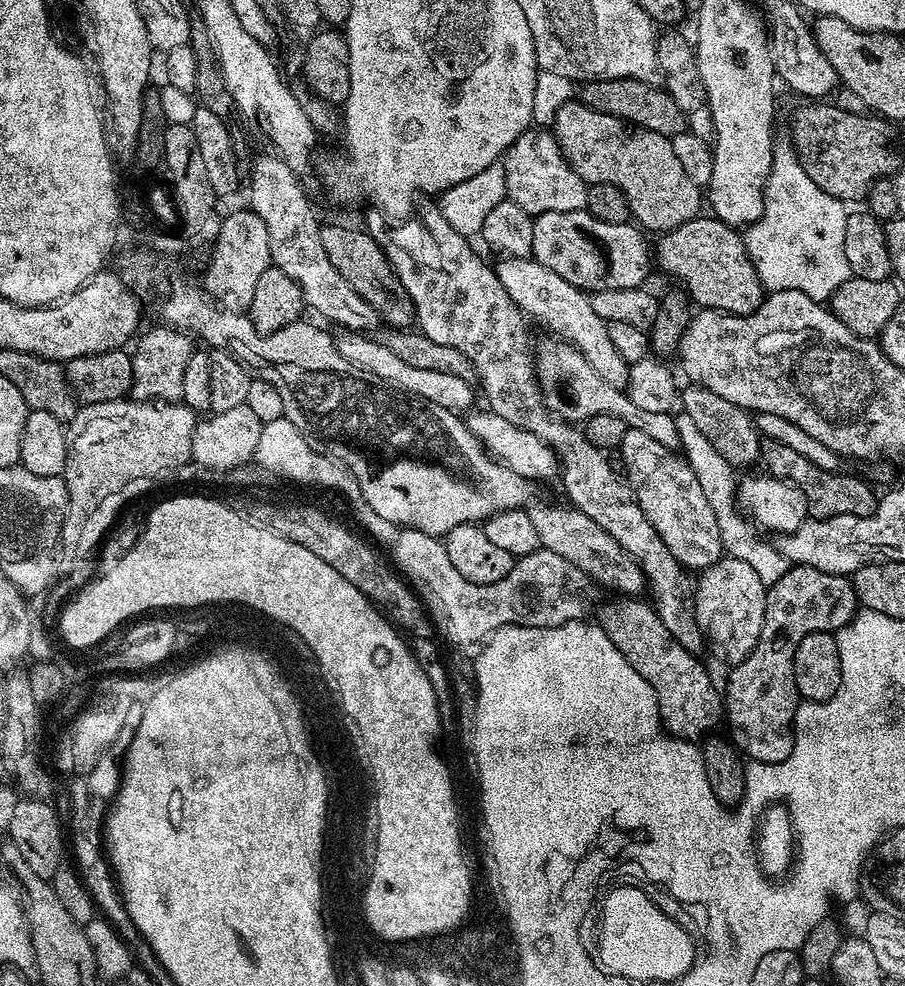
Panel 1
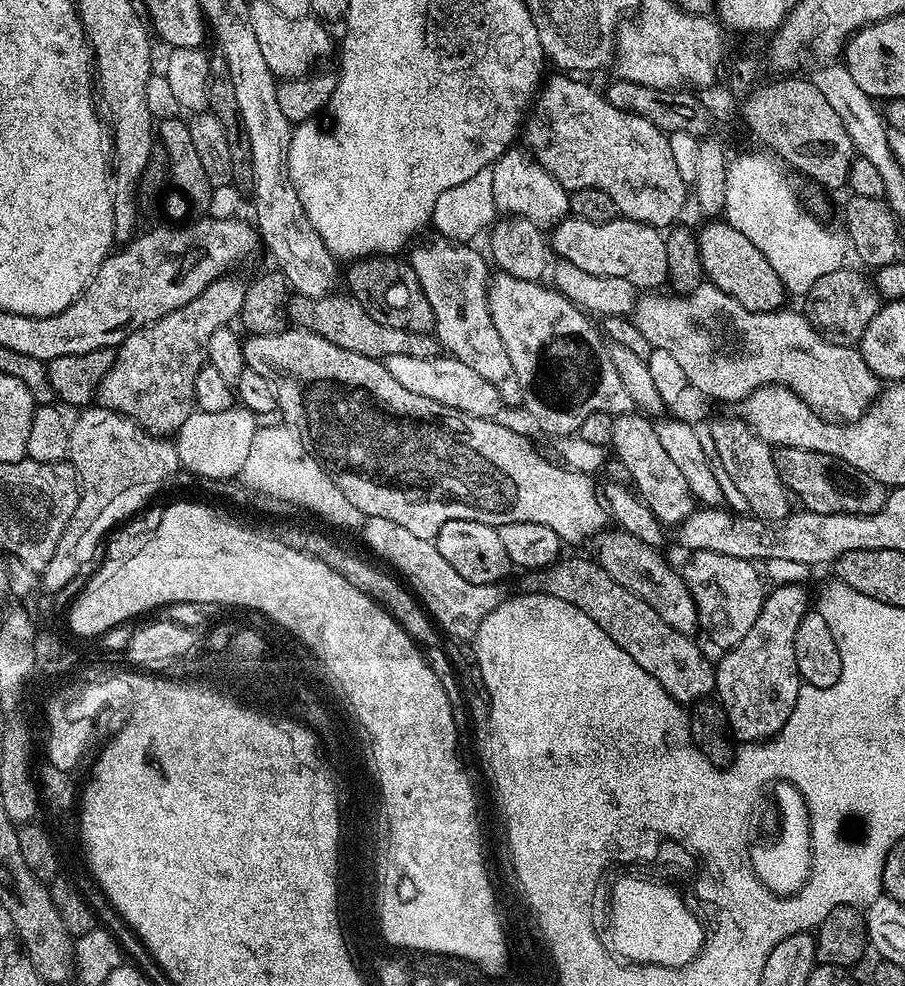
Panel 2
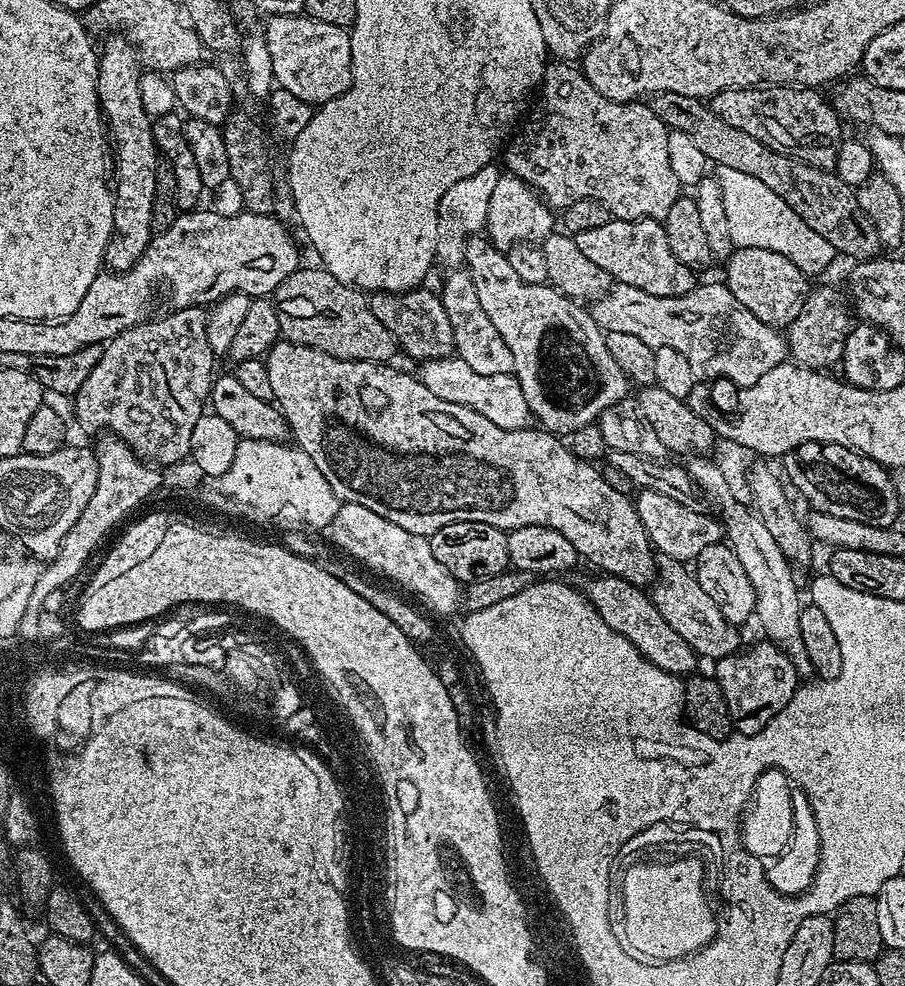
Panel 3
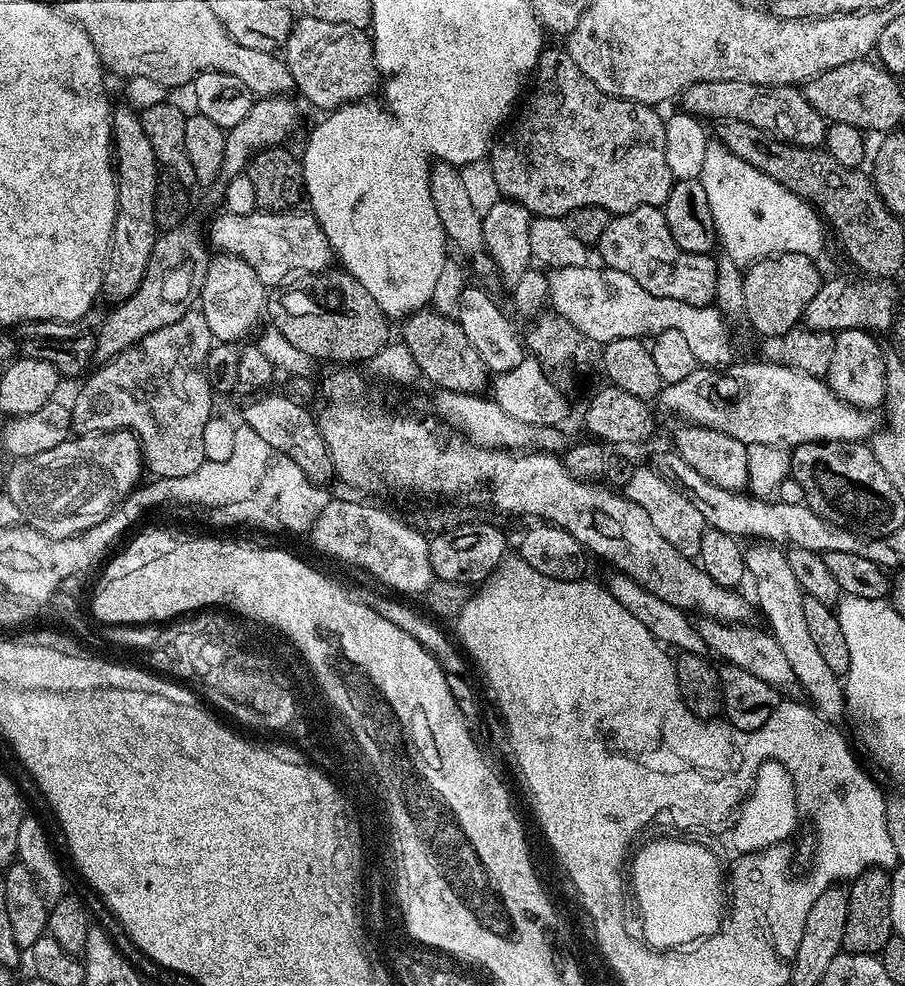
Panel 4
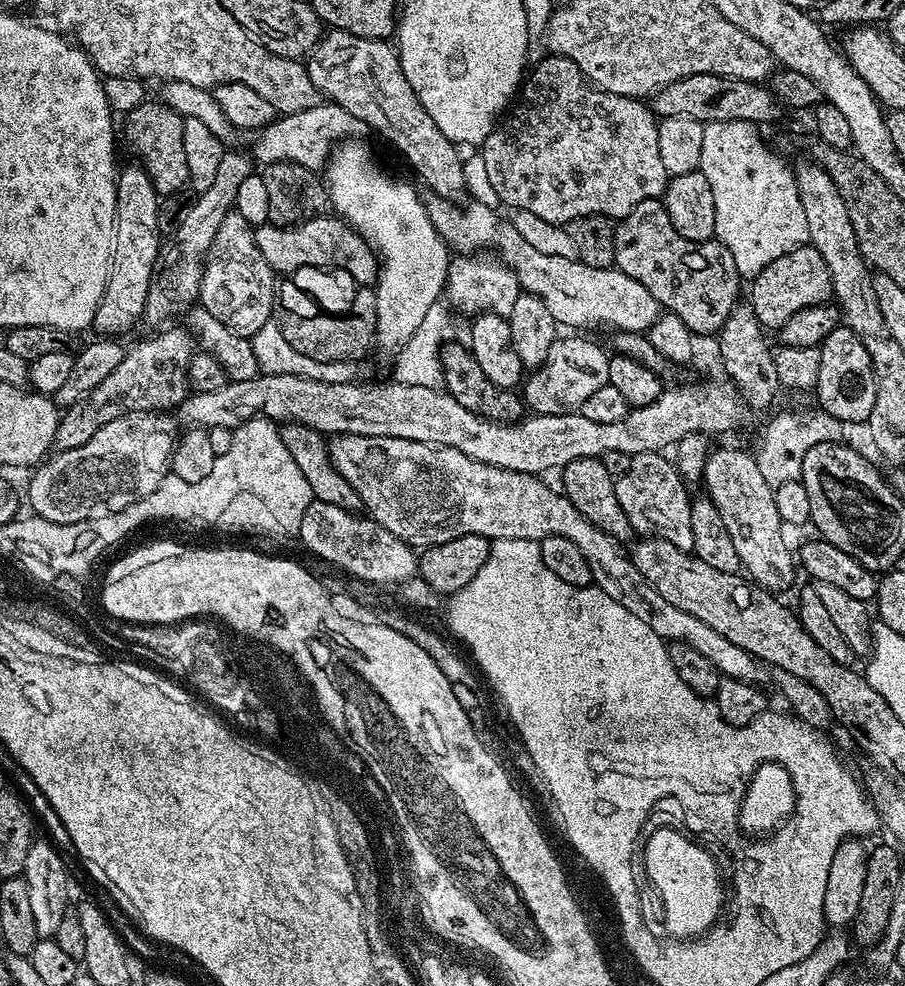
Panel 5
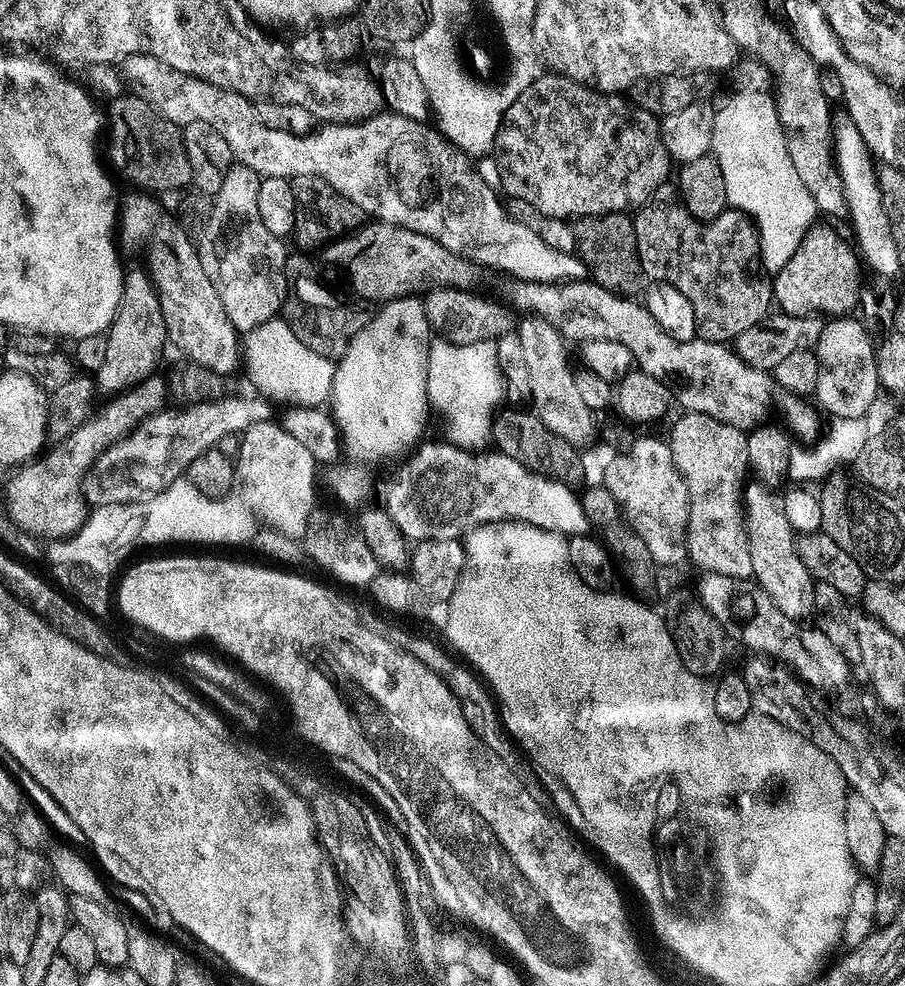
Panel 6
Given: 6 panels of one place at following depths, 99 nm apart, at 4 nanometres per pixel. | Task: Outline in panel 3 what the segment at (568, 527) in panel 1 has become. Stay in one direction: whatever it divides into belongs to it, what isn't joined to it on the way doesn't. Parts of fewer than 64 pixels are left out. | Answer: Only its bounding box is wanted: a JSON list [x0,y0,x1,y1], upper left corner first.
[650,556,744,662]

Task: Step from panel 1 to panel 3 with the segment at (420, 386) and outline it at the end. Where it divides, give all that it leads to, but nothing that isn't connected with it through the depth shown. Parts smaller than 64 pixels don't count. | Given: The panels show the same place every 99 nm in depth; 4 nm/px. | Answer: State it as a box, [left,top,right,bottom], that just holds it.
[418,355,533,430]

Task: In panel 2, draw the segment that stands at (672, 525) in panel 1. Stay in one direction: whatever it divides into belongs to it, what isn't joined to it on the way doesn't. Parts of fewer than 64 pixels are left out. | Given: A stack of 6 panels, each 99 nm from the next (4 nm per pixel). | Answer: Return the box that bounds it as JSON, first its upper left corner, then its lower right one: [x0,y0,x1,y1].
[610,410,698,522]

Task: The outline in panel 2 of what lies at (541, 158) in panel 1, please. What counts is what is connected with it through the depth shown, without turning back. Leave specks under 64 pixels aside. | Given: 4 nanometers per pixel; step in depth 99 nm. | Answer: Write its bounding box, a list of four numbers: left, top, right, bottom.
[491,150,569,230]

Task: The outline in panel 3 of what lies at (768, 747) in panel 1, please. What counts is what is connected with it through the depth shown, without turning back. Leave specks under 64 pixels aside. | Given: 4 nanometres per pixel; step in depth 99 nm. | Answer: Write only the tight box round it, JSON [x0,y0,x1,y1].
[714,638,798,736]

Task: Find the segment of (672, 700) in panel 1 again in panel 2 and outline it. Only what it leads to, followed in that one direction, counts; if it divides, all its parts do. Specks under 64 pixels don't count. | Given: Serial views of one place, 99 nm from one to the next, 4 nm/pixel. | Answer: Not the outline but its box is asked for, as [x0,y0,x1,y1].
[522,557,716,706]

